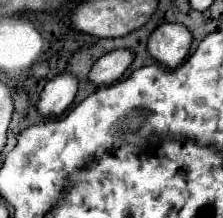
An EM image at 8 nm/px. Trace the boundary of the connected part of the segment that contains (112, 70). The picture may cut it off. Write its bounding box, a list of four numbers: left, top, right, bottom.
[88,49,134,87]

